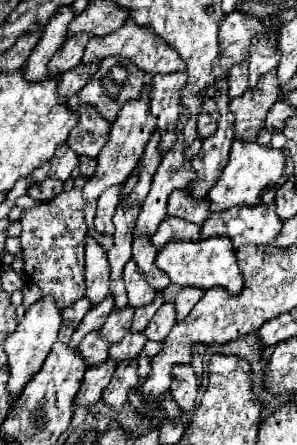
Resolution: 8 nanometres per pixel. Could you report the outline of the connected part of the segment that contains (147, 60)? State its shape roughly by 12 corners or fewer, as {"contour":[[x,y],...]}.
{"contour":[[133,21],[93,37],[83,63],[125,57],[147,75],[185,71],[185,61]]}

